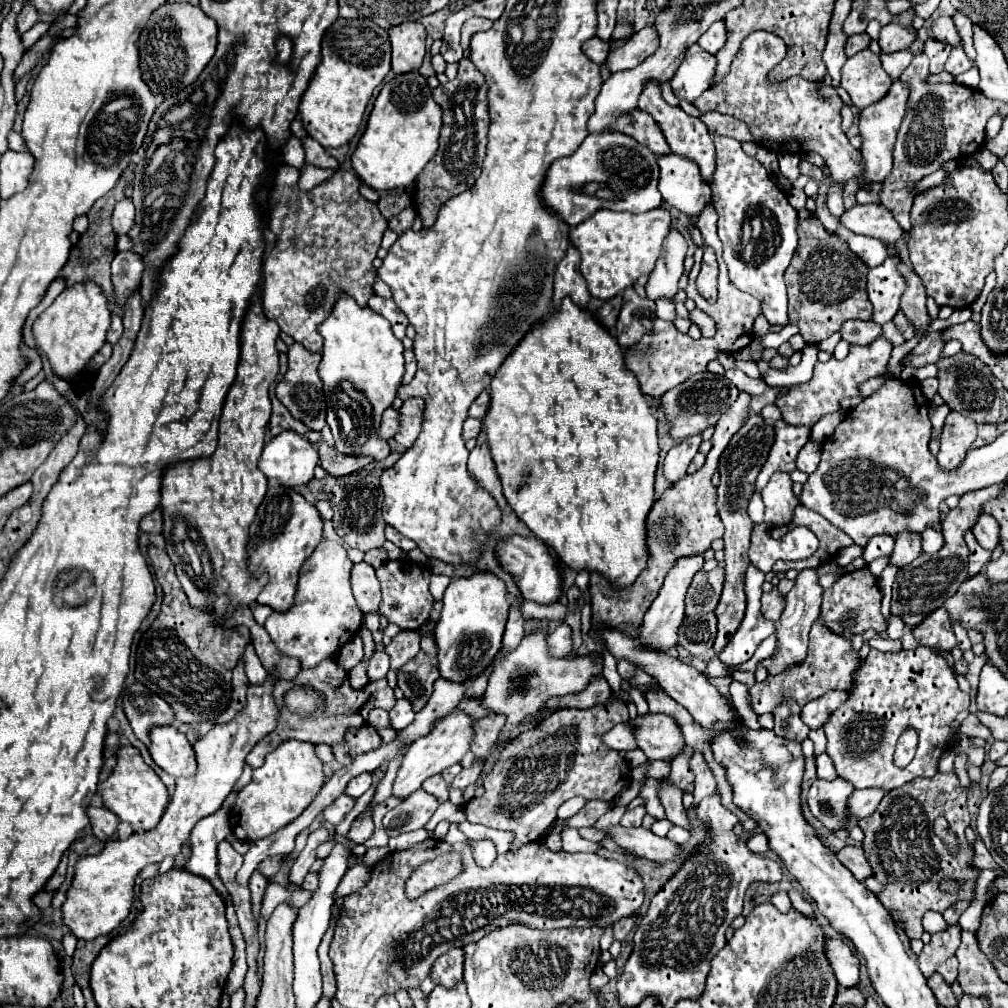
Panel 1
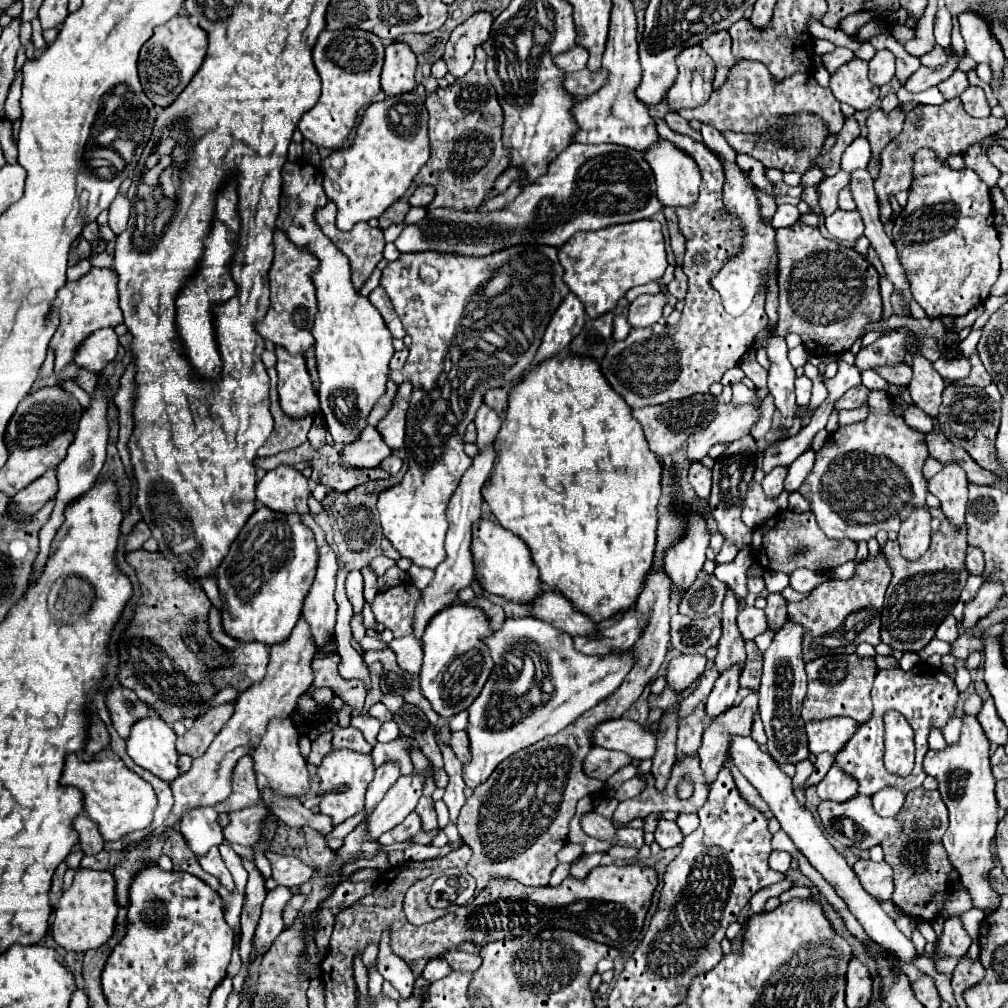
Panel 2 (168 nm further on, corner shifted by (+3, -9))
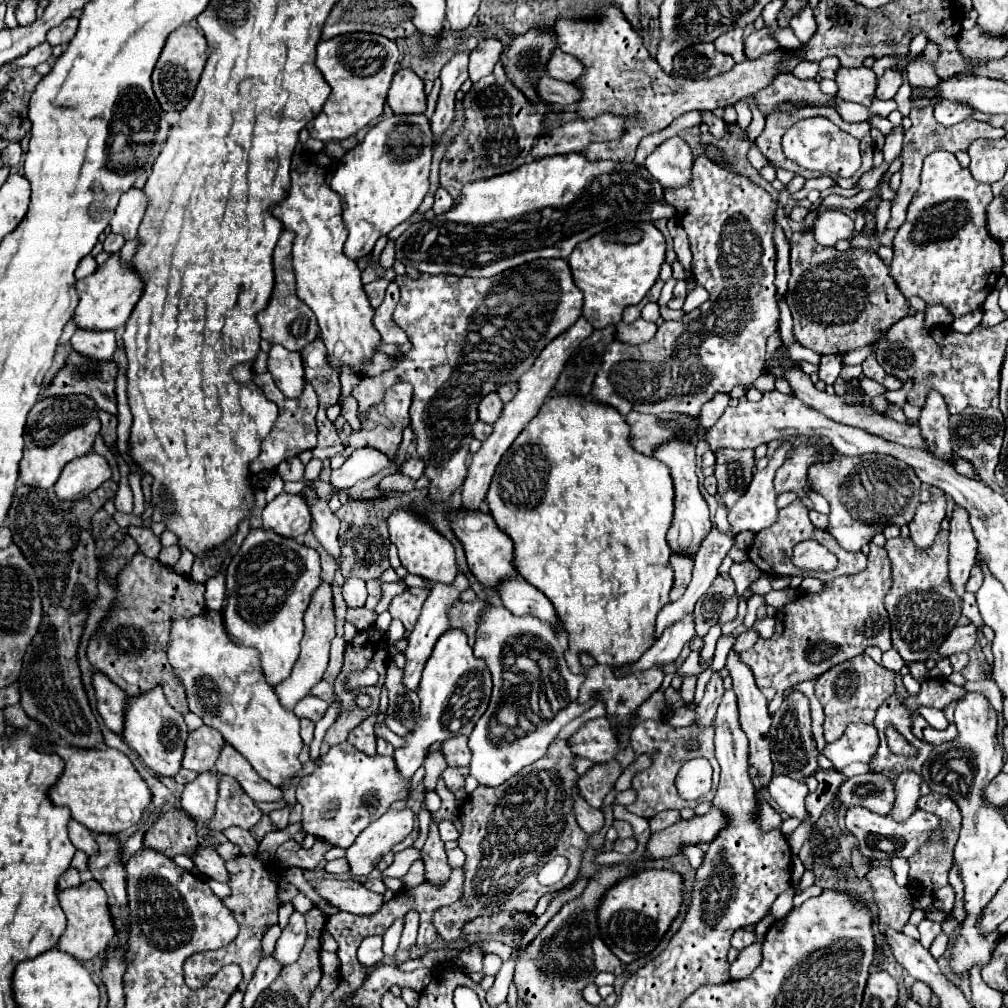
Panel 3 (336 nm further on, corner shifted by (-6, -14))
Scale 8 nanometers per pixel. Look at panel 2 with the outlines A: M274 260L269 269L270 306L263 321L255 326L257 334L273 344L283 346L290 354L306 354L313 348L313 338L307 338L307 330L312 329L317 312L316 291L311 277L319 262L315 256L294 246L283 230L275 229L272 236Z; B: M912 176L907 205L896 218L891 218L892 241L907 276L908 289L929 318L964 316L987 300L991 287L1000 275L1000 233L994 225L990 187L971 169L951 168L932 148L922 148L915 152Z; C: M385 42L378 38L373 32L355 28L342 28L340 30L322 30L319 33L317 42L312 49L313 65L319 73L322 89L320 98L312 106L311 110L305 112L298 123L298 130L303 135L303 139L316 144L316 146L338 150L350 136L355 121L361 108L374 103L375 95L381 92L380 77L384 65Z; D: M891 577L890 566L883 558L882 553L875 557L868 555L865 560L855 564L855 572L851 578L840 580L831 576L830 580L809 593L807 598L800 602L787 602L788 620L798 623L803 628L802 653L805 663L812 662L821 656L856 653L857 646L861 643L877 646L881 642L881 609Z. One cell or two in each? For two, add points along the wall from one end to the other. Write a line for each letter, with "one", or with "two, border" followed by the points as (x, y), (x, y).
A: one
B: one
C: one
D: one

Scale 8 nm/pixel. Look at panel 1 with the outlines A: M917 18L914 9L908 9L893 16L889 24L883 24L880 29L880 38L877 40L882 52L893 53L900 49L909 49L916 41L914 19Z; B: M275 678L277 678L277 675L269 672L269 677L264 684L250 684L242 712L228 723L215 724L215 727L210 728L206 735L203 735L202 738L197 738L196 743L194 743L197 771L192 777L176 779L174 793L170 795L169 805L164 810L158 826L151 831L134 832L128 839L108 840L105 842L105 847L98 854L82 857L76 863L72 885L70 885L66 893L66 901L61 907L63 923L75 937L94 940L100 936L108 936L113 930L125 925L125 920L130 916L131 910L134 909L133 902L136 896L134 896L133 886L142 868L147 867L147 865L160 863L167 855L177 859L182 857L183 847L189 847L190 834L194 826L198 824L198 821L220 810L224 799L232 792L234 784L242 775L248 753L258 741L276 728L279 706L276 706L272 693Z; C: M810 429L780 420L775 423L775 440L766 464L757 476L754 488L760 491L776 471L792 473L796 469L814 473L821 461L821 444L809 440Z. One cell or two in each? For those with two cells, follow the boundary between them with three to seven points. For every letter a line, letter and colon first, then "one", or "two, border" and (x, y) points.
A: one
B: one
C: two, border (808, 439), (796, 455), (795, 466), (797, 468)

